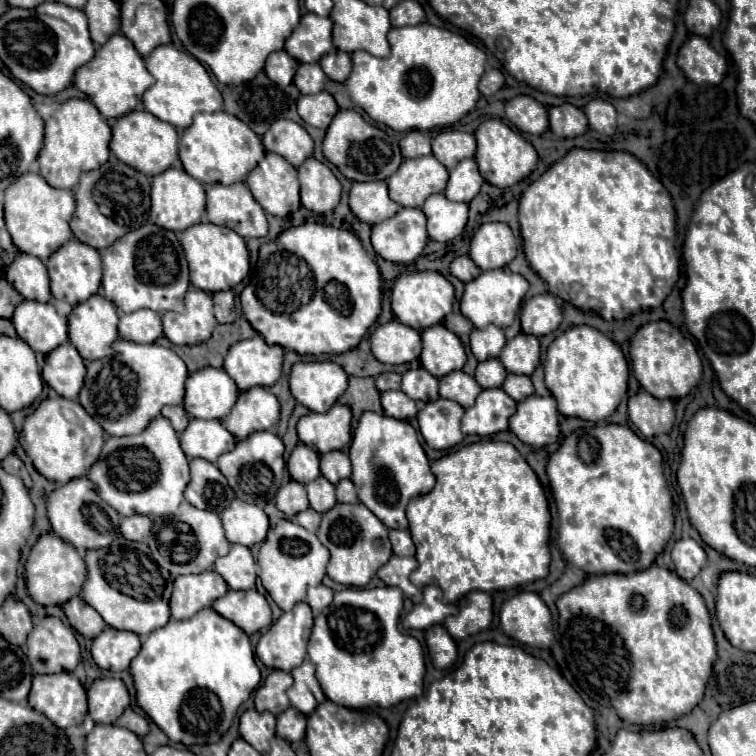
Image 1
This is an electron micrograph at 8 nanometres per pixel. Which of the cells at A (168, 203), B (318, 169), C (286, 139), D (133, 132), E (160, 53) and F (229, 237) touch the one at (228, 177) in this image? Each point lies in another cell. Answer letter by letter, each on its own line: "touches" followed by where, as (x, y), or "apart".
A: touches (190, 175)
B: apart
C: touches (263, 144)
D: touches (178, 147)
E: touches (198, 113)
F: apart

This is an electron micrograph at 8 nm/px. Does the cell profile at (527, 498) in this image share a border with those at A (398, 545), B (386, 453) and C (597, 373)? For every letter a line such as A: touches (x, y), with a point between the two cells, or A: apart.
A: touches (413, 541)
B: touches (420, 494)
C: apart

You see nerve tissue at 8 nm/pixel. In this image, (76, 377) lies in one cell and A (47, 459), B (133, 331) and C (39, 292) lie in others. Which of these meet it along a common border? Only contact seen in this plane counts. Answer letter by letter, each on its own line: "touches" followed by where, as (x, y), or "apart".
A: touches (65, 397)
B: apart
C: apart

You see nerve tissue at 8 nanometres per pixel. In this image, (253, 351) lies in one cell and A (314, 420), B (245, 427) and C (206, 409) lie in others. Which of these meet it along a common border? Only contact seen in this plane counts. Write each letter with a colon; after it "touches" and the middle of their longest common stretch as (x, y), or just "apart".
A: apart
B: touches (255, 386)
C: touches (231, 378)

